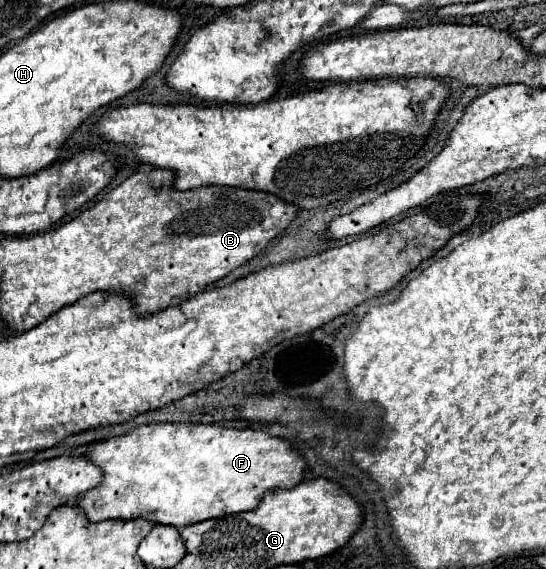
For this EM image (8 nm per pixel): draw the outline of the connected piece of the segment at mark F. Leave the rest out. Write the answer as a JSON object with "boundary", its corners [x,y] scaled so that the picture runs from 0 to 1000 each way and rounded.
{"boundary":[[[277,743],[251,747],[240,757],[156,782],[152,803],[189,828],[189,845],[148,866],[137,880],[163,916],[192,912],[269,912],[295,923],[335,930],[342,923],[394,912],[423,902],[460,898],[474,888],[489,859],[529,859],[555,845],[559,807],[529,775],[496,768],[482,757],[430,754],[372,743]]]}

